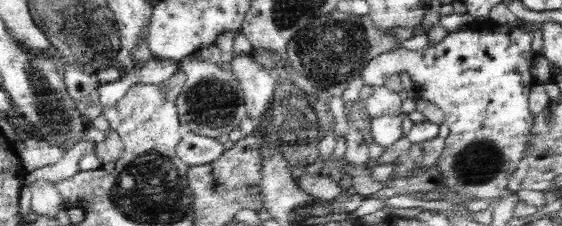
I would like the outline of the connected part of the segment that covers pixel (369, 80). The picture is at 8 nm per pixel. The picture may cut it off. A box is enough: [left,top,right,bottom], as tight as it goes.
[361,17,538,199]

